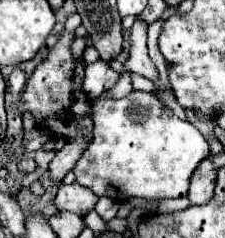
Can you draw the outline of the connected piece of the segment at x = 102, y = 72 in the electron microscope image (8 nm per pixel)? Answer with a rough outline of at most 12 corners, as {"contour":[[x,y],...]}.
{"contour":[[107,61],[85,65],[83,91],[97,99],[119,79]]}

